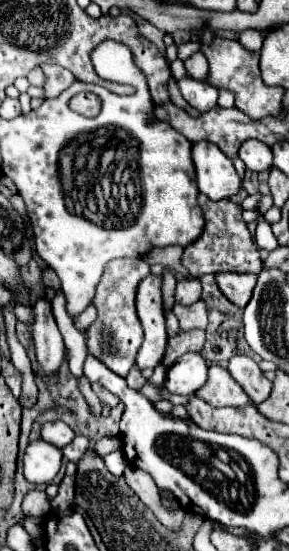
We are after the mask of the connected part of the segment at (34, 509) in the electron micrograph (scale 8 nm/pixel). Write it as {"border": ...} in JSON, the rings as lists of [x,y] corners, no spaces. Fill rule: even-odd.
{"border":[[[30,491],[24,501],[22,501],[22,509],[24,509],[24,515],[44,515],[44,511],[50,507],[50,501],[48,501],[48,495],[44,491]]]}

